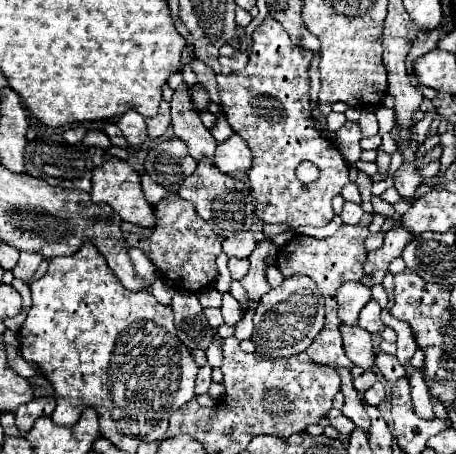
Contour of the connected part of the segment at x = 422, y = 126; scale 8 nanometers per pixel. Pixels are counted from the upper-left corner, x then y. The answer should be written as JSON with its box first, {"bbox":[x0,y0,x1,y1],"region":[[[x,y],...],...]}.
{"bbox":[411,108,436,146],"region":[[[432,108],[429,112],[425,114],[423,120],[416,123],[414,127],[411,128],[411,135],[415,136],[414,138],[417,140],[419,146],[423,144],[426,139],[426,134],[428,132],[429,126],[436,115],[436,109]]]}

